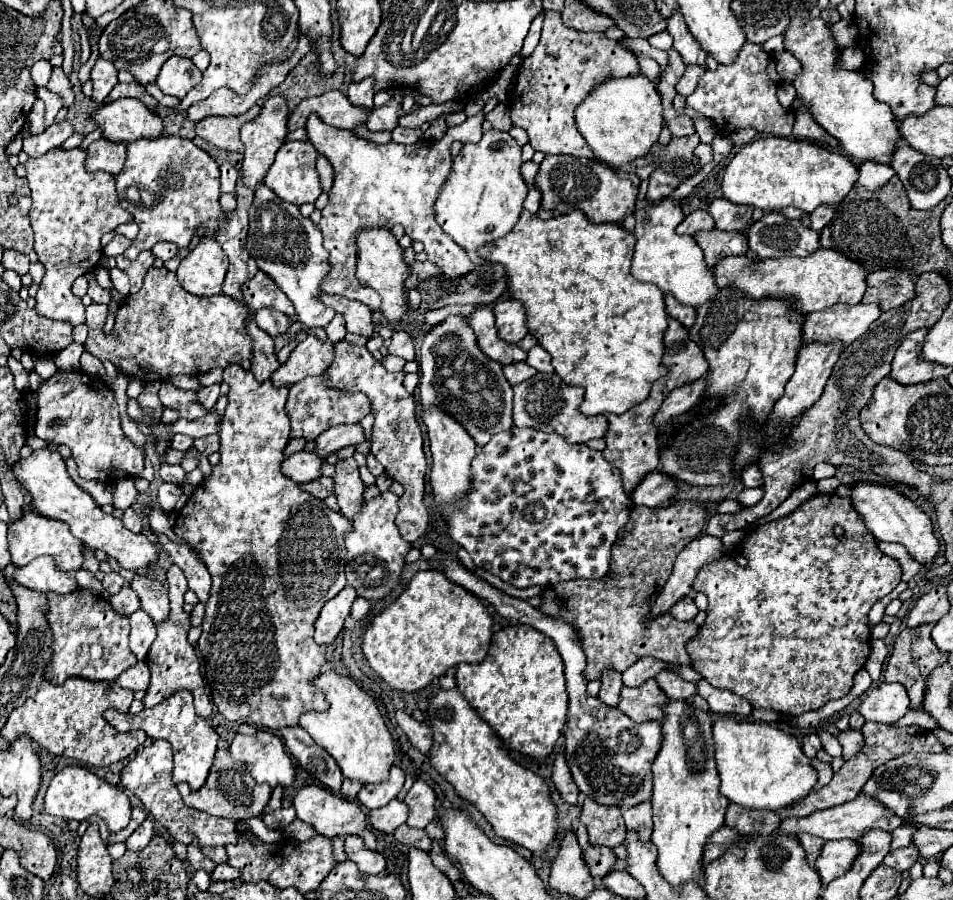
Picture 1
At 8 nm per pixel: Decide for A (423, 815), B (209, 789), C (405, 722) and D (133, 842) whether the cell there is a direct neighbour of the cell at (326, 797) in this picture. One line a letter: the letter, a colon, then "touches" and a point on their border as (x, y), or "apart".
A: apart
B: apart
C: apart
D: apart

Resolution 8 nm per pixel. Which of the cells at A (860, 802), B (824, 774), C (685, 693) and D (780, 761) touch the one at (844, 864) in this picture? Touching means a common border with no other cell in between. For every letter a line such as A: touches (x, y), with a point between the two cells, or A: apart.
A: touches (841, 839)
B: apart
C: apart
D: apart

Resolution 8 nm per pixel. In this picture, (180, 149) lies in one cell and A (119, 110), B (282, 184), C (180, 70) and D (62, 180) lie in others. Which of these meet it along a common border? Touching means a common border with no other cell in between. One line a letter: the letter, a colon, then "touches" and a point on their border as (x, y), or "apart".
A: touches (146, 139)
B: apart
C: apart
D: touches (119, 201)

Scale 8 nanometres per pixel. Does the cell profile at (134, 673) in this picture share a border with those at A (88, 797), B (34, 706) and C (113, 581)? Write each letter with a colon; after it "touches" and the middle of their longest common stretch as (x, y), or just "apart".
A: apart
B: touches (123, 687)
C: apart

